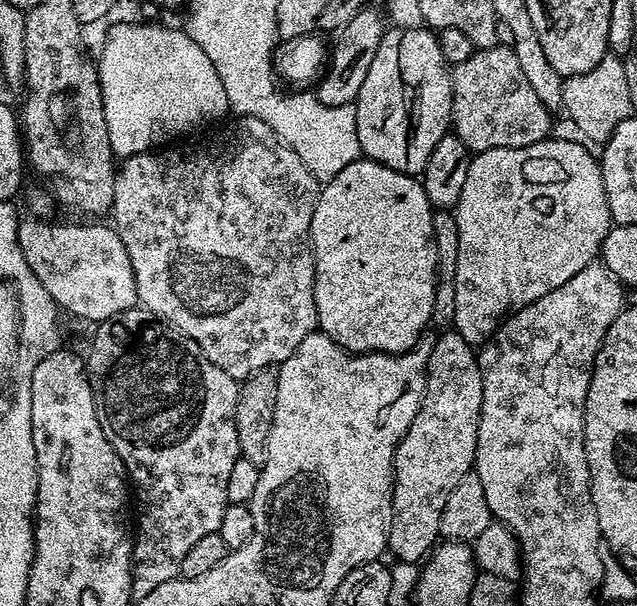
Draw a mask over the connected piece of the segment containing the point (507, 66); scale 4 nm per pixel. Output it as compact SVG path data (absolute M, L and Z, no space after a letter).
M498 43L490 49L479 49L458 65L452 66L453 119L452 132L474 154L495 147L527 147L550 136L549 110L535 93L512 48Z

